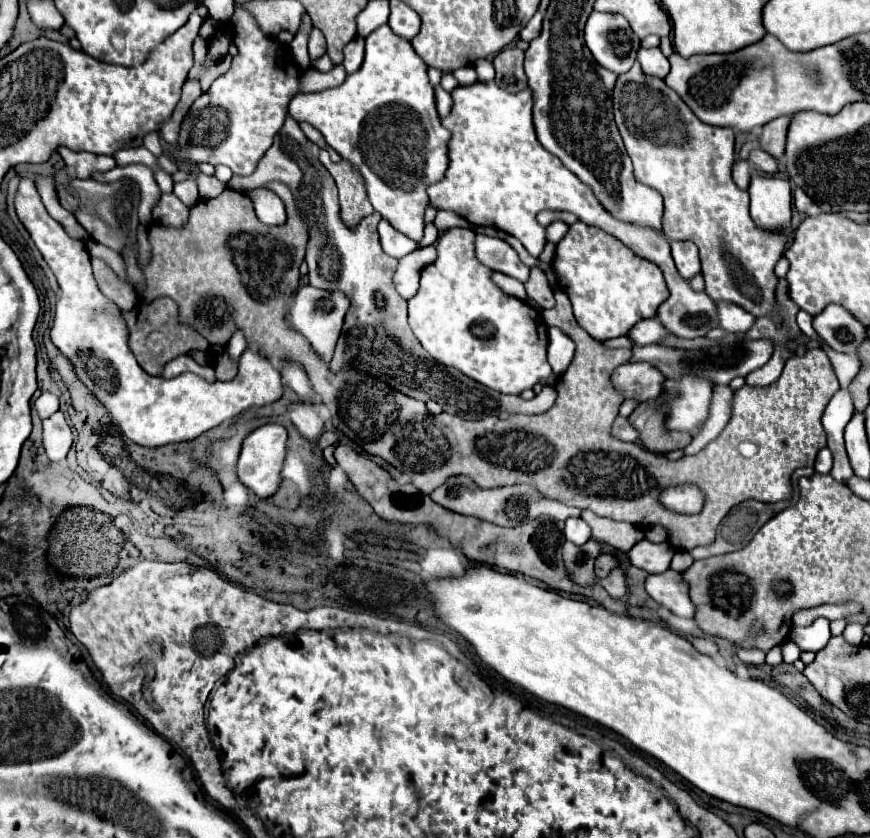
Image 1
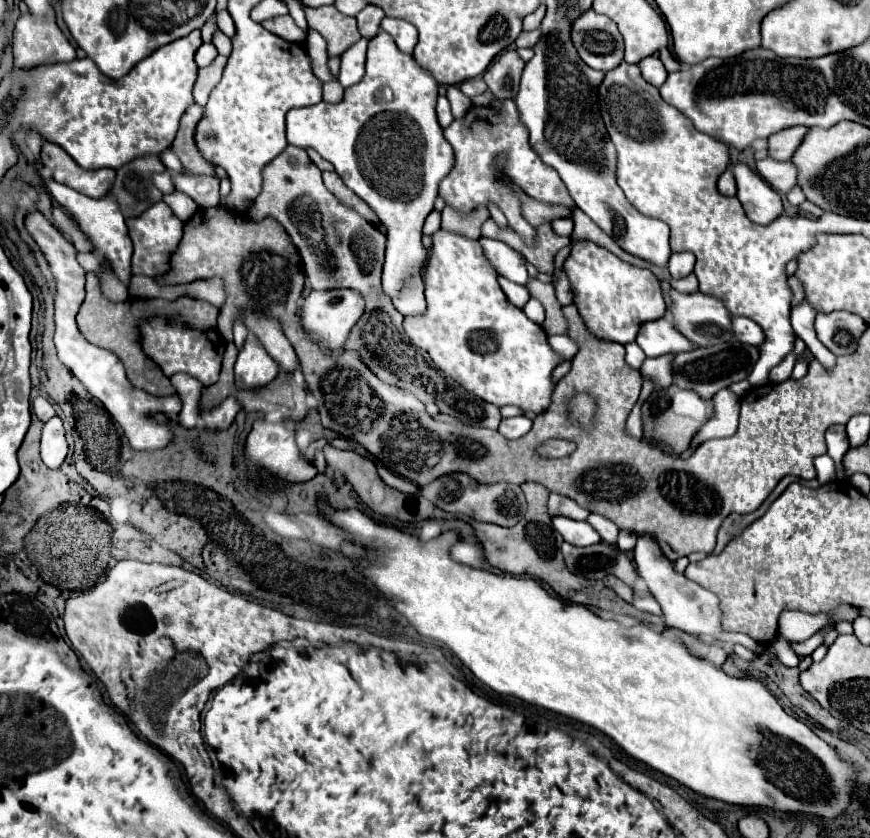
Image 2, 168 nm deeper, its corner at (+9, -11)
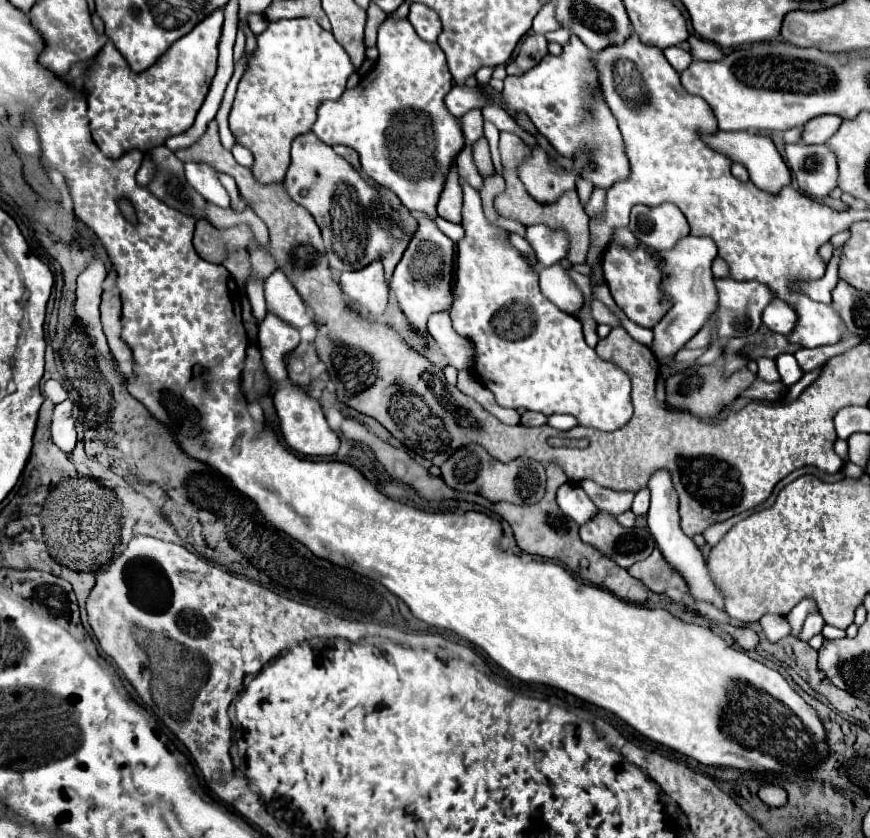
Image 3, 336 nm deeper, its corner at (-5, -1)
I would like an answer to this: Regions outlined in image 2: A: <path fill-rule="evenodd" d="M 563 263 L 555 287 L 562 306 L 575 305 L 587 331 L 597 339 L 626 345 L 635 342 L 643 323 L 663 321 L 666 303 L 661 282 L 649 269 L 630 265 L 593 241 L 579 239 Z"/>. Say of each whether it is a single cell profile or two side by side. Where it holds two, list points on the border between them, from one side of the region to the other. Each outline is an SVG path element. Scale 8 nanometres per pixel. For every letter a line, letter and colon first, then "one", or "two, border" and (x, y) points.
A: two, border (563, 269), (565, 278), (569, 283), (572, 303)

